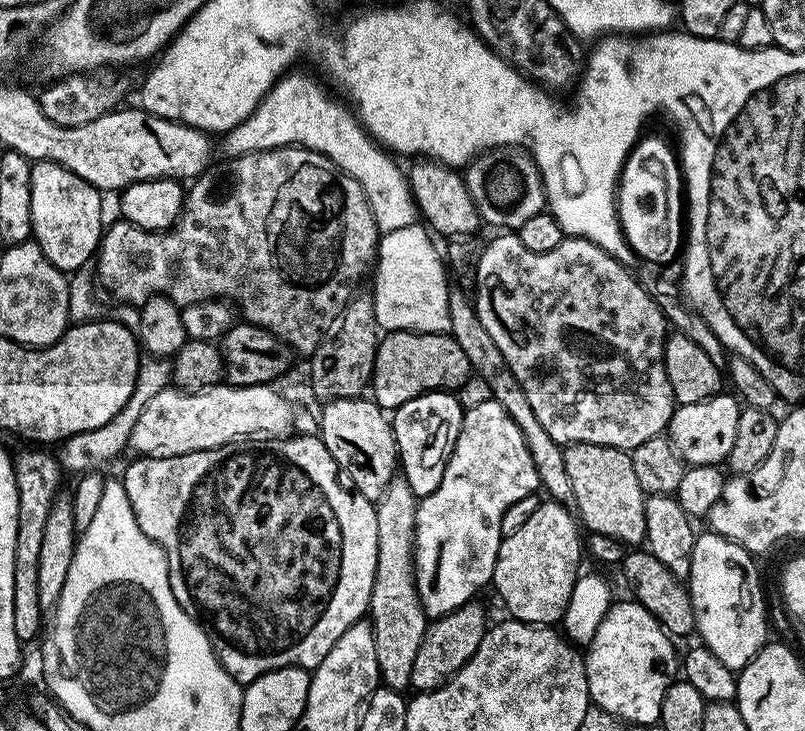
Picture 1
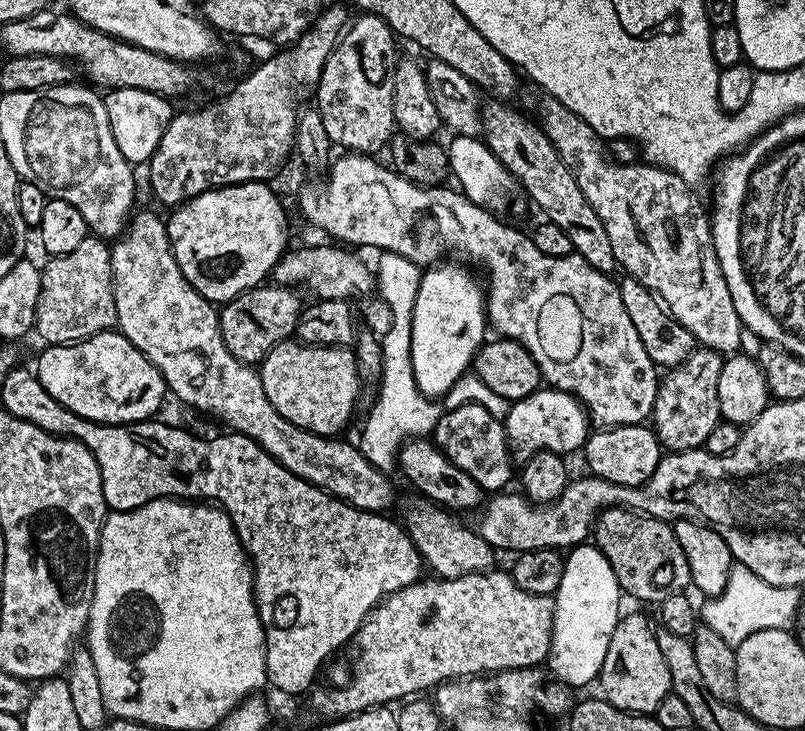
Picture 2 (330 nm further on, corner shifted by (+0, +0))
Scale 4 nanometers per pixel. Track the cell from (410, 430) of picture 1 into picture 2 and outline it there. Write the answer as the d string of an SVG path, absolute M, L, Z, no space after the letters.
M467 404L447 409L436 423L434 443L451 464L470 474L470 478L474 478L476 485L485 493L492 494L503 489L507 485L504 483L512 476L512 468L508 465L510 445L504 425L494 418L494 414L490 414L490 410L482 410L482 406Z

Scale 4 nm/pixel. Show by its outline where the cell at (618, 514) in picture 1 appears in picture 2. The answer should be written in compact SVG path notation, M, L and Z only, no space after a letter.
M605 508L596 517L594 544L613 567L621 593L629 592L636 600L664 600L692 583L690 562L667 520L655 520L631 508Z

